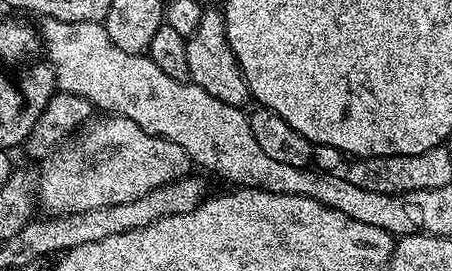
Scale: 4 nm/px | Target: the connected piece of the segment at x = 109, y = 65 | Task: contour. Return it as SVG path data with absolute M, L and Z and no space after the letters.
M45 20L39 28L43 51L53 66L57 88L63 92L79 94L93 104L94 109L105 114L125 116L131 122L143 126L151 134L175 142L187 150L190 161L242 188L262 188L264 192L306 196L328 208L355 218L355 222L367 222L367 226L379 226L394 238L411 236L411 224L417 224L417 214L411 206L397 204L395 194L375 194L375 190L363 190L347 182L344 175L335 172L319 172L312 167L296 168L275 162L263 152L256 142L249 125L249 116L219 98L211 98L207 90L192 82L167 78L148 54L127 54L111 42L104 23L59 22Z

